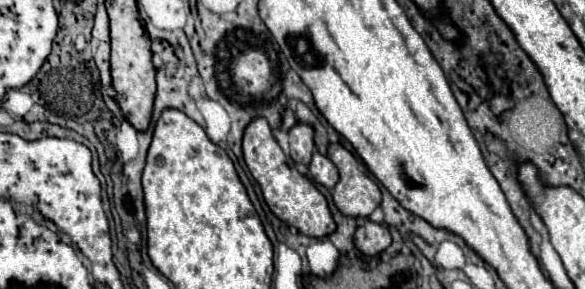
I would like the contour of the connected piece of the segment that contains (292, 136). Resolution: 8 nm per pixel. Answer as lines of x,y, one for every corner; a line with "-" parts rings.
297,123
289,131
289,147
291,147
291,159
299,167
307,167
311,161
311,155
315,151
313,143
313,129
305,123

